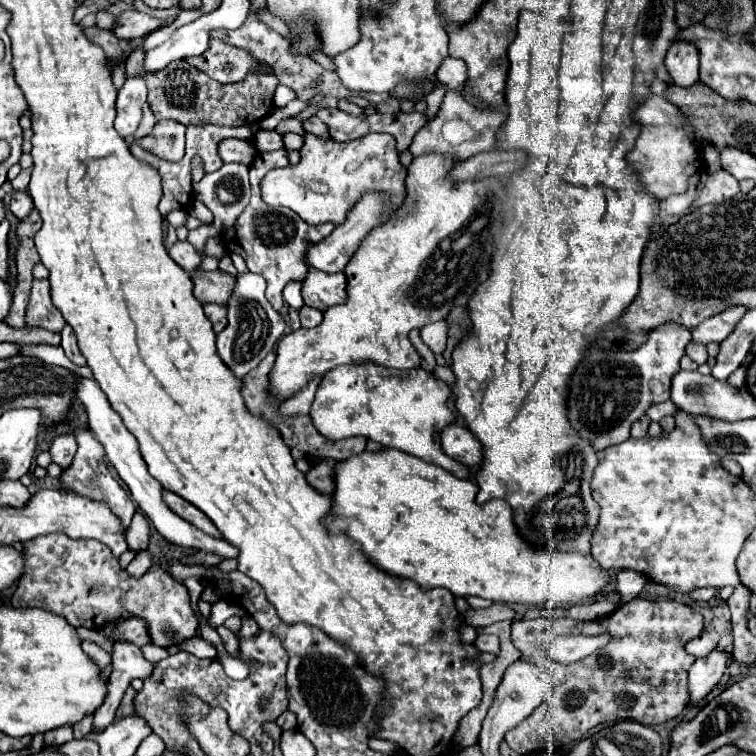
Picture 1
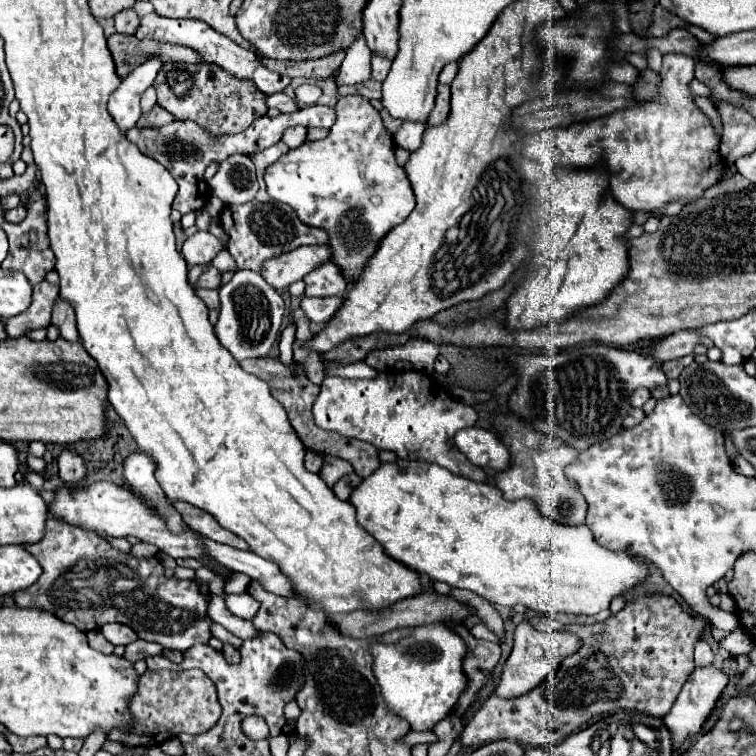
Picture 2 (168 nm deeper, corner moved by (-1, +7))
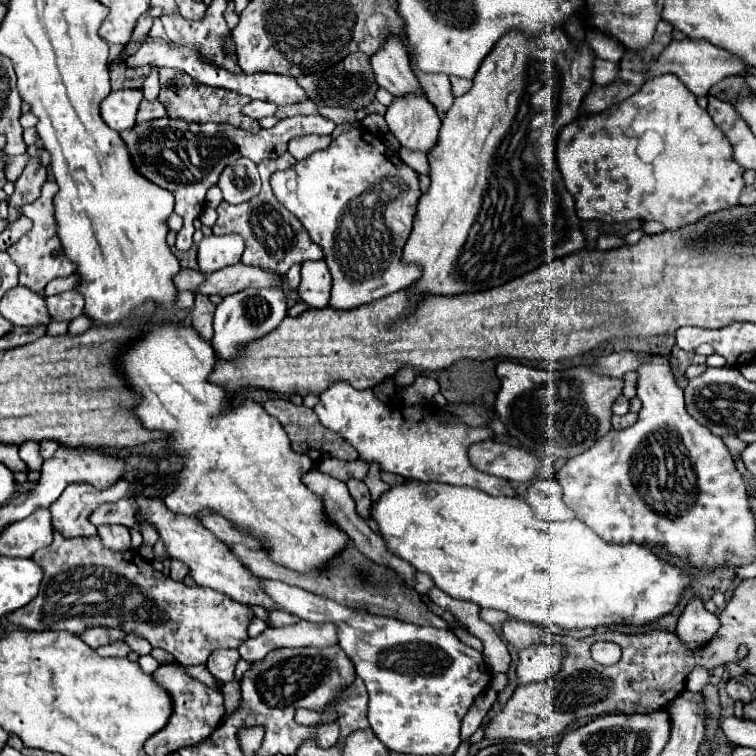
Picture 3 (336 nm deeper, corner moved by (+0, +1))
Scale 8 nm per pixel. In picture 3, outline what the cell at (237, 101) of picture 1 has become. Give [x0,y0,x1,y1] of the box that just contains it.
[160,69,260,133]

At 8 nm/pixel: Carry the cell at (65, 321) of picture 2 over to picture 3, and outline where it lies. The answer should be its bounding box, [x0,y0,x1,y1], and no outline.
[46,291,84,321]

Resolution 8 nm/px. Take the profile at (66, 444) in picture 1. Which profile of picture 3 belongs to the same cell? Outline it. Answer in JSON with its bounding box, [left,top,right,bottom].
[50,479,132,537]

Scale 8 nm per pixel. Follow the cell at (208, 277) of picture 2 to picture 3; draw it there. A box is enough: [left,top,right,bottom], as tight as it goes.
[174,269,204,291]

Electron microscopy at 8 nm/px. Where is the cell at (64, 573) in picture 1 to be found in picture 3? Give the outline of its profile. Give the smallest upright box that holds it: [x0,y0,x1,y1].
[8,531,254,665]

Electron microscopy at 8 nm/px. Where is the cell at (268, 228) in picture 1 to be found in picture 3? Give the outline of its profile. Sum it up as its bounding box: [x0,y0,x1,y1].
[212,153,322,275]

